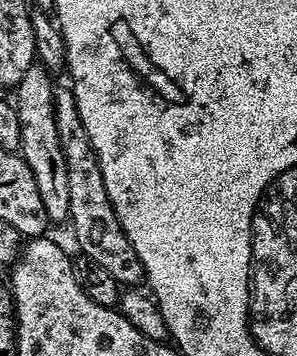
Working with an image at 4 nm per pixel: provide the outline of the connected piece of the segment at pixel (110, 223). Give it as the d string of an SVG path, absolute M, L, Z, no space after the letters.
M58 85L53 92L53 103L55 126L59 128L63 158L67 164L68 221L73 222L73 238L77 241L78 248L85 253L84 257L93 265L111 272L111 276L115 276L115 280L121 283L122 287L136 287L140 283L137 281L145 278L145 270L141 267L141 261L131 240L127 238L127 232L123 232L119 224L119 216L115 216L115 208L109 203L101 165L91 148L91 140L79 116L72 89L68 85Z

